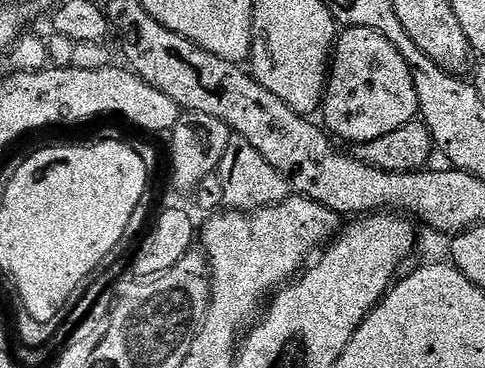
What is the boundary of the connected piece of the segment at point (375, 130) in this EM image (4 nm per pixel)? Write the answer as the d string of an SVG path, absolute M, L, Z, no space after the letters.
M350 27L339 32L335 40L334 54L331 56L330 74L327 76L327 87L324 91L322 106L322 123L337 140L345 139L351 145L369 143L378 137L386 137L386 133L394 133L394 129L402 129L402 125L413 122L420 115L418 93L414 89L414 81L402 53L382 37L374 29L358 29Z

